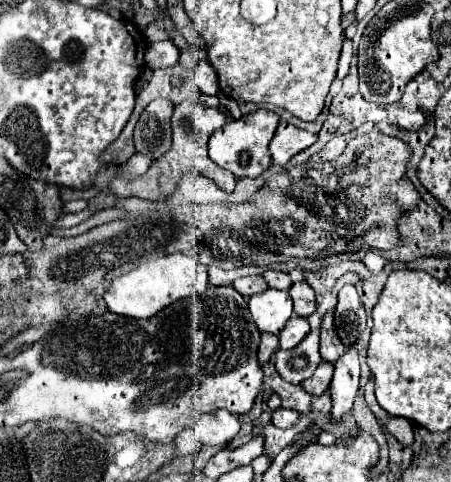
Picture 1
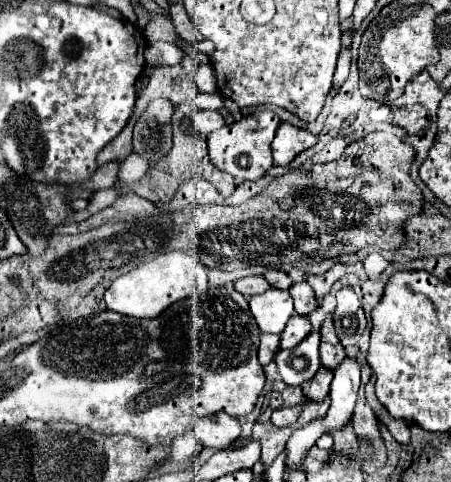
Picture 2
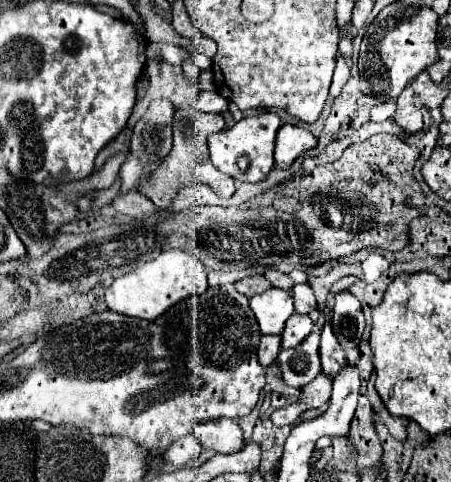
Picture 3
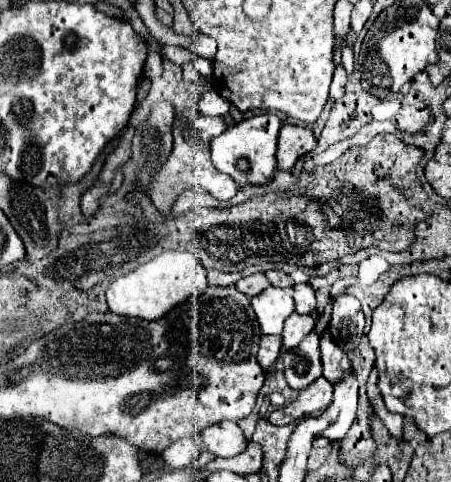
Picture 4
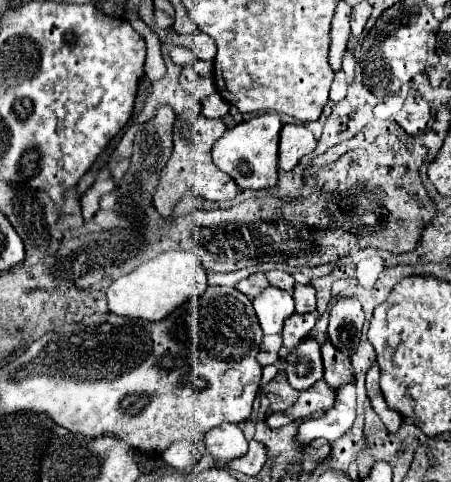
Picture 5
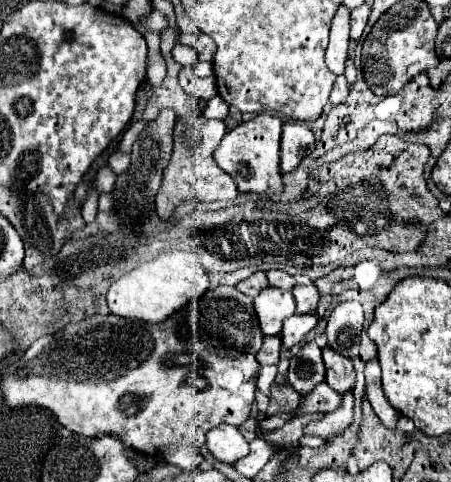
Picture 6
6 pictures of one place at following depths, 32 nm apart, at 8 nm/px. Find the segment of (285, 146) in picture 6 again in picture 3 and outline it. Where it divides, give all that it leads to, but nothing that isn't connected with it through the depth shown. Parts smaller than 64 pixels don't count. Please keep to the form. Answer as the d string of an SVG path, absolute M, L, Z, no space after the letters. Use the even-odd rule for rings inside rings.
M284 124L276 134L276 148L274 148L274 160L280 168L290 168L290 164L306 150L316 146L316 138L298 126Z

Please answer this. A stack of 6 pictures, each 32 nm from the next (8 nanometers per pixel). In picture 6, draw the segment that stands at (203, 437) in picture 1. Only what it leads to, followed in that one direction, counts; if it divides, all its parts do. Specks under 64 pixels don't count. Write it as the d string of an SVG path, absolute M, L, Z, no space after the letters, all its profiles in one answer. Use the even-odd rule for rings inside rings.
M220 424L206 434L206 446L210 454L224 464L234 464L248 454L248 442L236 426Z

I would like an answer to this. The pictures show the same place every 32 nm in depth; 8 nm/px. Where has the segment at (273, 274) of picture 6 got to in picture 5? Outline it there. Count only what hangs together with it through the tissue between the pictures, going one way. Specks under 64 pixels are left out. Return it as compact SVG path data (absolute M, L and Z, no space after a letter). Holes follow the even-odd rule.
M270 270L270 272L266 272L266 278L272 286L282 288L282 290L290 290L294 286L294 278L282 270Z

